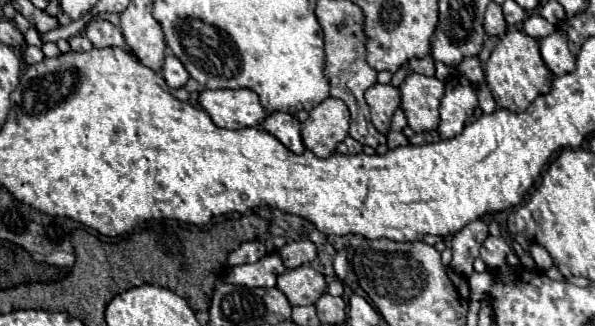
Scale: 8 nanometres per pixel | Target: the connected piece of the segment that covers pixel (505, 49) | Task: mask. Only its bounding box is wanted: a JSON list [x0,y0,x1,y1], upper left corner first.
[484,29,554,113]

